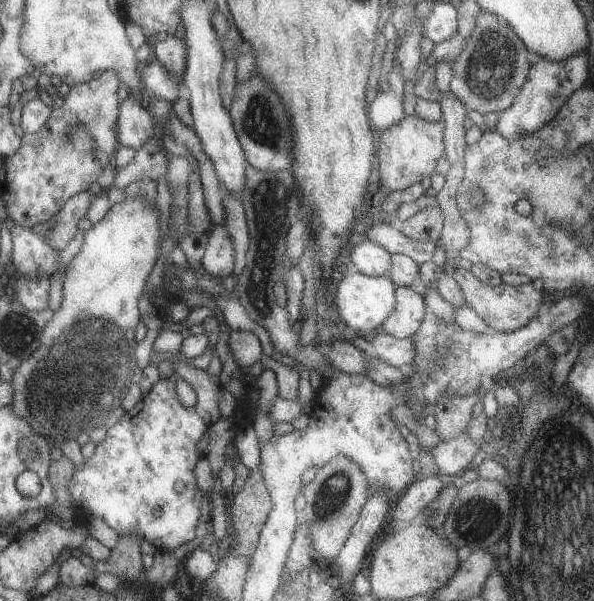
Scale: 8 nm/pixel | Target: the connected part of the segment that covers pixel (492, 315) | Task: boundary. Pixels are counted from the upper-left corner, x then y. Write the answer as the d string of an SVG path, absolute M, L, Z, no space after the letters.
M456 269L452 279L456 281L464 303L488 325L488 331L496 331L496 333L508 333L508 331L516 331L520 327L524 327L526 323L530 323L544 307L542 301L542 291L536 291L532 287L532 283L524 283L524 285L506 285L506 283L482 283L480 279L476 279L470 271L466 269Z

